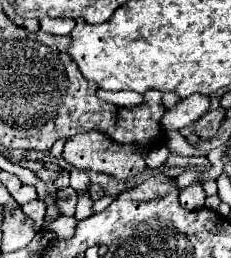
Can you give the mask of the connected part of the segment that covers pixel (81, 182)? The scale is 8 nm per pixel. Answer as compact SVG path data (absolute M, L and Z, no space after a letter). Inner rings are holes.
M70 169L70 185L72 185L76 191L86 191L86 189L88 189L88 183L90 183L90 177L88 177L84 171Z

